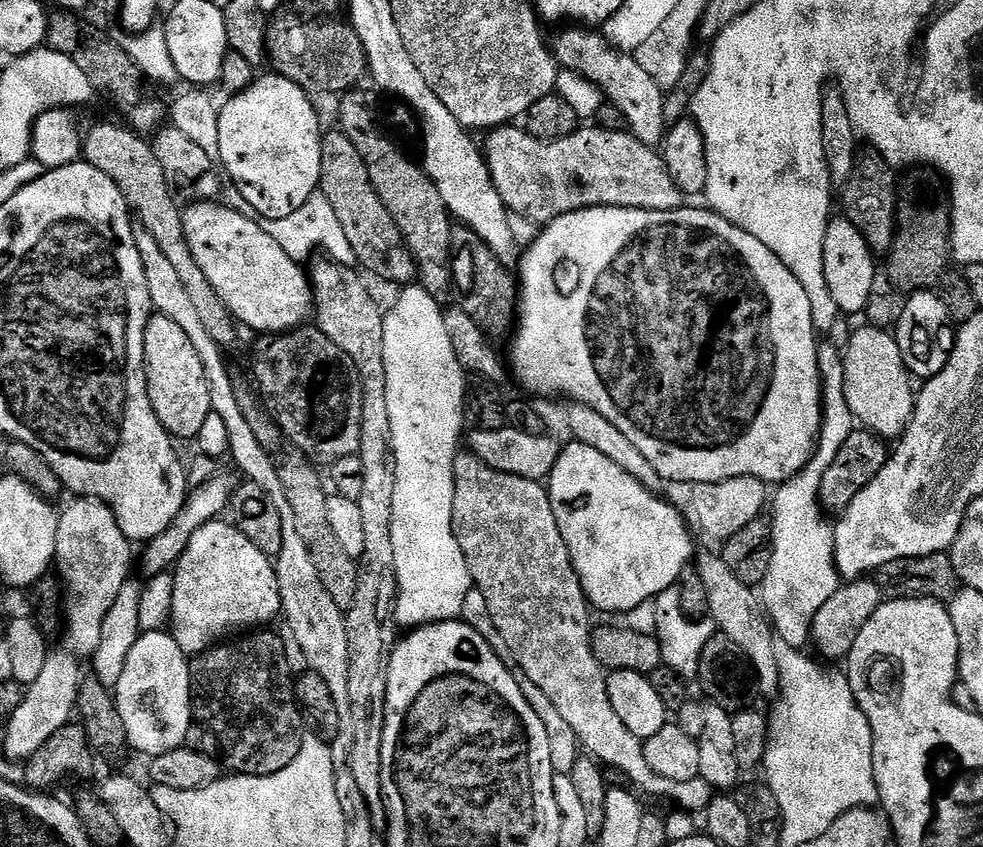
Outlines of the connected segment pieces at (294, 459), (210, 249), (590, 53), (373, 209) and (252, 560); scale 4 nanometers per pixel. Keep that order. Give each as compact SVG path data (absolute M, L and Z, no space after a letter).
M291 454L278 464L278 478L282 478L282 490L286 490L286 499L294 509L294 523L302 542L306 542L306 550L310 550L310 558L314 562L314 570L318 570L318 578L322 578L322 586L326 586L330 598L338 602L338 606L347 610L354 602L354 590L358 590L357 561L342 550L338 538L334 535L330 521L326 515L326 502L329 493L324 492L324 484L320 481L317 465L309 462L303 455Z
M192 202L183 214L194 262L202 266L202 274L218 290L218 298L243 327L253 328L256 334L291 332L313 315L309 273L262 230L259 219L246 218L223 202Z
M584 26L565 28L568 29L558 33L556 41L551 41L550 44L557 65L577 76L584 76L591 84L597 85L607 103L618 106L618 110L626 114L628 131L638 138L638 142L659 149L669 127L664 117L665 89L660 88L658 82L654 82L654 78L646 74L646 70L642 70L635 55L612 47L599 31L589 30Z
M325 131L323 137L322 174L318 192L326 198L326 202L330 202L338 222L342 222L342 230L354 250L359 267L365 273L373 272L374 275L396 284L395 286L413 283L418 276L416 260L410 254L390 210L382 206L382 198L378 198L370 182L370 174L366 170L366 162L362 162L362 154L358 154L354 142L350 142L350 138L346 138L342 131Z
M224 518L211 520L202 530L194 530L194 538L190 538L190 546L182 554L180 563L174 569L174 602L172 603L172 619L170 635L178 642L184 655L191 658L201 656L210 648L227 641L239 628L256 630L268 626L272 619L281 615L280 591L276 577L276 565L242 530Z

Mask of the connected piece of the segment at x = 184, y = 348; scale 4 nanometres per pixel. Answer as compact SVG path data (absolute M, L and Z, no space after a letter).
M159 314L148 317L144 335L144 369L150 406L154 414L158 414L158 422L162 422L168 435L177 441L195 441L213 411L210 386L206 382L206 370L202 370L202 358L198 358L198 350L194 350L189 336L178 322Z

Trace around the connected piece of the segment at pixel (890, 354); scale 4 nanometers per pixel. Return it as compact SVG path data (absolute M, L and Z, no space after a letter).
M863 326L848 340L848 348L843 349L844 365L846 366L846 402L850 402L850 410L857 421L860 420L865 429L876 433L881 438L888 436L903 437L908 429L908 423L912 421L912 411L916 409L917 393L912 392L913 377L904 365L902 350L898 346L895 335L891 331Z

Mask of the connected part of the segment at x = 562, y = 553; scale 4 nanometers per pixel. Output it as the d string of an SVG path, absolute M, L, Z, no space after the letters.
M457 455L454 462L452 529L454 538L458 538L458 546L462 546L473 585L482 590L482 595L486 597L490 618L494 618L494 626L498 626L498 634L502 634L510 650L511 663L517 669L520 667L522 675L530 678L530 682L534 682L534 686L538 686L538 690L554 702L562 718L574 729L581 749L601 765L609 769L617 768L642 791L673 800L677 809L693 814L703 813L714 799L711 785L699 775L690 782L674 782L671 778L662 778L662 774L654 774L646 762L644 741L626 730L622 718L618 718L614 705L610 703L606 669L600 665L598 658L594 658L592 649L594 612L574 570L570 550L566 550L566 542L562 542L562 530L558 530L558 522L552 513L547 487L539 480L520 480L514 474L494 470L474 455Z

